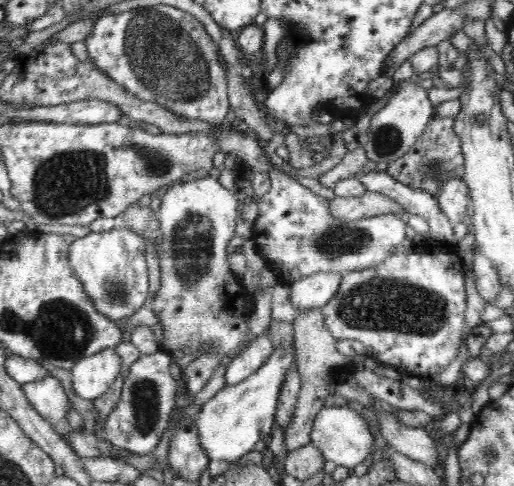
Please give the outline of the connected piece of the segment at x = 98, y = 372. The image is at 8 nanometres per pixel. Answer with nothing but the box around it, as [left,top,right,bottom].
[71,348,121,401]

